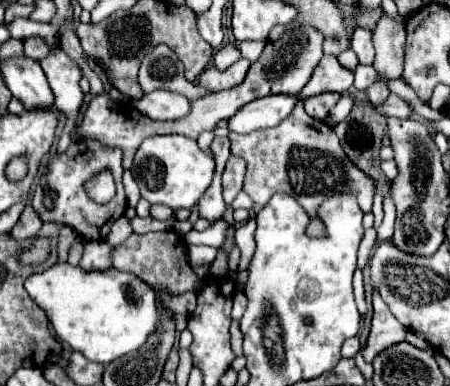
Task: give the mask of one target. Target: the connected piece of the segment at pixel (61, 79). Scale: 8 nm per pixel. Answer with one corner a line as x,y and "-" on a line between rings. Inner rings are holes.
63,49
51,51
45,59
41,59
41,67
47,75
47,81
55,95
55,107
67,117
67,125
57,144
57,152
65,152
71,145
71,131
79,119
79,107
83,103
83,91
79,81
83,77
77,61
65,55

